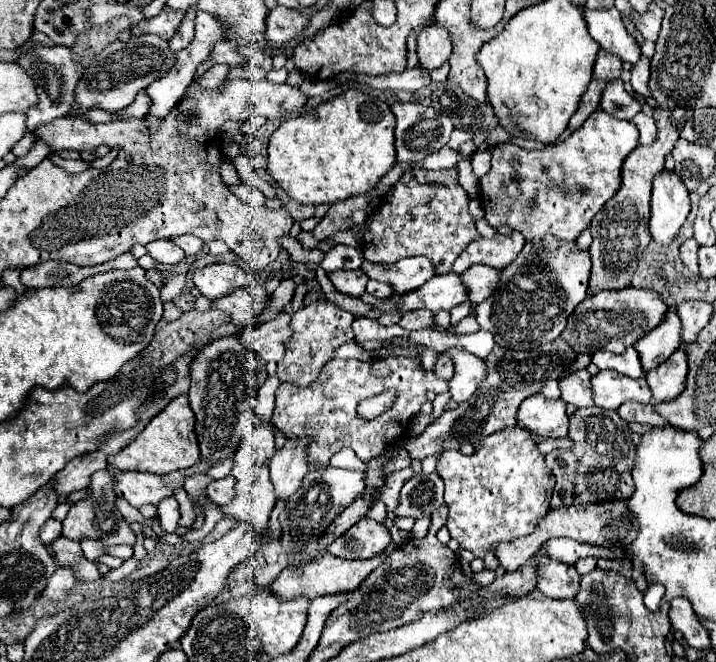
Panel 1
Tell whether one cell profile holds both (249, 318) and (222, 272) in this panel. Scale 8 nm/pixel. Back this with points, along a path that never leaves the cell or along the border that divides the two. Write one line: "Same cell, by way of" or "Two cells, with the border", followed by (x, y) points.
Two cells, with the border (213, 302), (215, 299), (228, 295), (229, 293), (231, 293), (231, 291), (237, 290), (238, 288), (248, 287), (249, 285), (252, 285), (256, 282)

